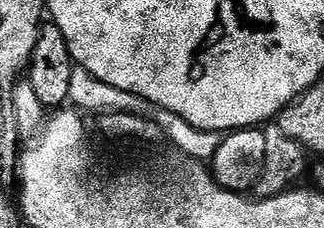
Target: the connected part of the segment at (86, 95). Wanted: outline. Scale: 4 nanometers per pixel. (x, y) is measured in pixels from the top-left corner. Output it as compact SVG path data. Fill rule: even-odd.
M76 66L73 70L73 79L69 85L69 101L80 113L95 112L94 114L106 114L109 112L133 112L137 116L145 116L152 120L160 130L160 133L175 148L183 151L182 155L188 160L209 162L217 154L217 146L221 146L223 136L218 132L206 132L197 126L189 126L185 118L173 114L164 108L157 108L145 98L137 94L129 94L125 90L117 90L117 86L109 86L109 82L101 82L89 70ZM76 104L76 105L75 105Z

